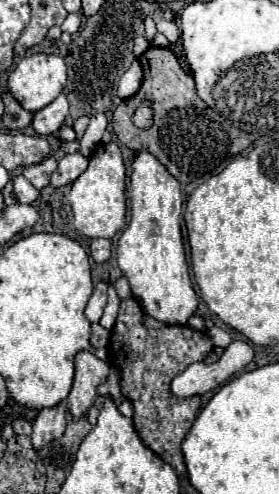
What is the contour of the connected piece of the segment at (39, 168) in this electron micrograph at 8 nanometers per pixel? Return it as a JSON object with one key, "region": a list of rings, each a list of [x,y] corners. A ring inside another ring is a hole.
{"region":[[[48,156],[40,164],[32,164],[32,166],[24,168],[24,176],[34,184],[34,188],[42,190],[42,188],[46,188],[50,184],[50,176],[56,170],[56,164],[58,162],[52,156]]]}

